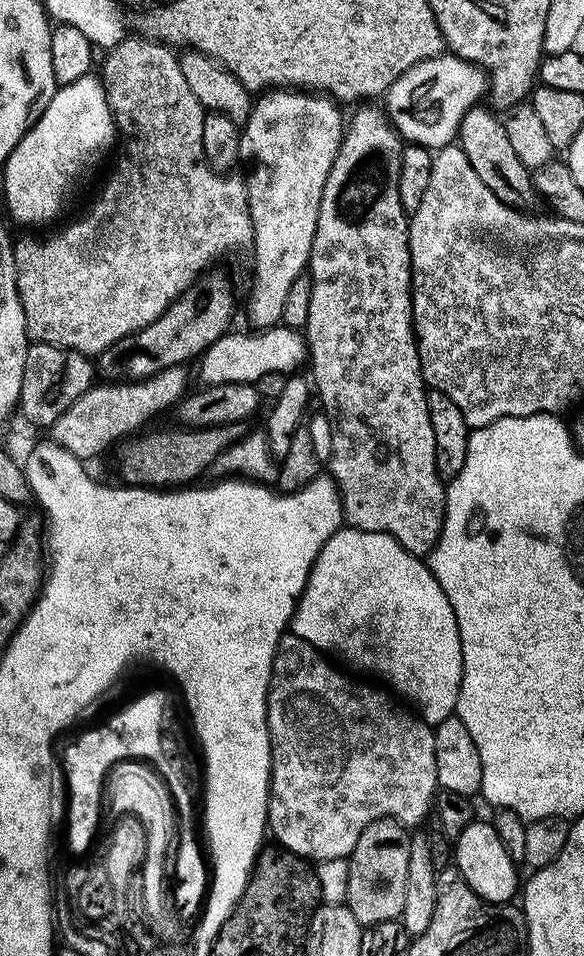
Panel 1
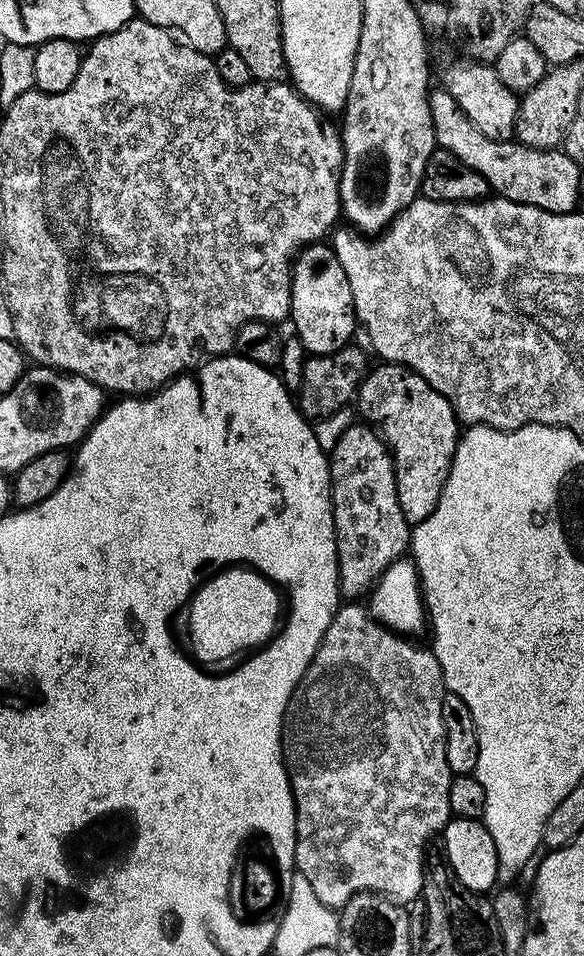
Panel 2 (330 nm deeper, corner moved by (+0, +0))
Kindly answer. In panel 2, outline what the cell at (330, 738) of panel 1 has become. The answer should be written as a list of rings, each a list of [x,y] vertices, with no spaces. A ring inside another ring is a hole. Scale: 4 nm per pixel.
[[[348,602],[337,608],[334,618],[330,622],[330,626],[326,626],[326,634],[322,638],[322,642],[318,646],[318,650],[314,654],[314,658],[310,662],[310,666],[306,670],[306,674],[298,682],[298,686],[292,691],[292,696],[288,700],[288,708],[284,711],[284,725],[280,731],[280,749],[284,755],[284,768],[288,771],[288,781],[292,787],[292,797],[294,798],[294,806],[296,807],[296,872],[306,878],[306,882],[310,882],[310,887],[314,890],[314,894],[318,894],[318,898],[326,906],[334,909],[343,908],[346,902],[350,902],[350,898],[359,892],[379,892],[386,896],[391,896],[397,902],[409,902],[421,895],[424,890],[424,873],[426,871],[426,849],[433,839],[432,836],[441,831],[444,825],[448,823],[452,816],[450,810],[450,782],[454,773],[450,770],[450,762],[446,762],[446,730],[442,722],[442,698],[445,694],[444,675],[442,674],[442,666],[438,666],[438,658],[431,650],[431,647],[420,644],[411,644],[407,635],[393,632],[392,629],[384,627],[367,607],[363,608],[363,603]]]

